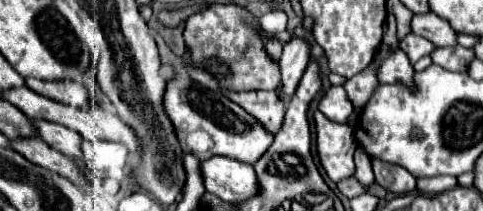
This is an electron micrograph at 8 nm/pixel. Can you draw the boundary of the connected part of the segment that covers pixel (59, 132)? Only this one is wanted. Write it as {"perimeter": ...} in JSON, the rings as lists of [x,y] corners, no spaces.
{"perimeter":[[[32,119],[32,125],[36,127],[36,133],[40,133],[40,137],[50,145],[54,147],[56,151],[80,161],[82,159],[82,151],[80,151],[80,145],[82,145],[82,137],[64,127],[64,125],[54,125],[50,121],[42,121],[42,119]]]}

